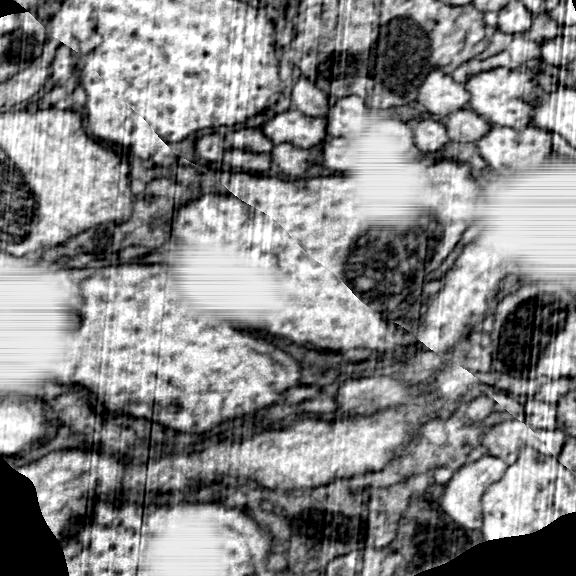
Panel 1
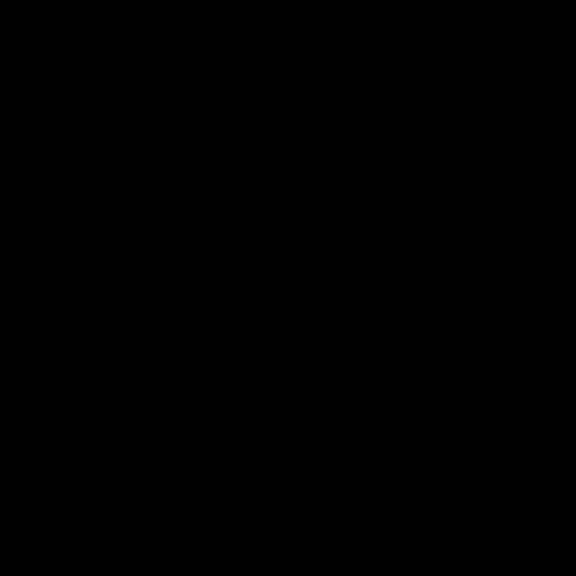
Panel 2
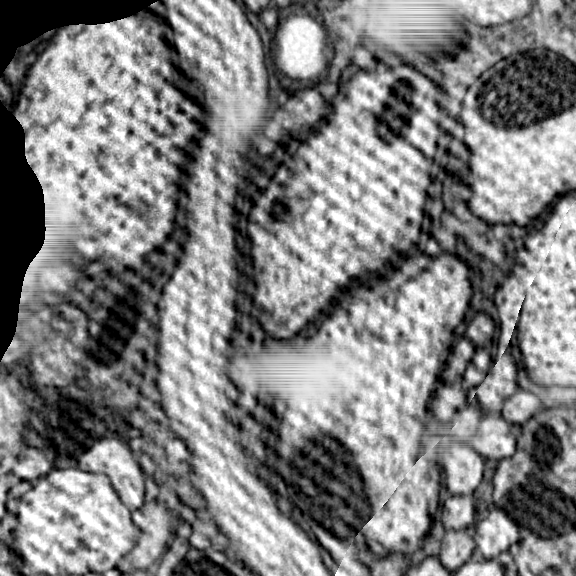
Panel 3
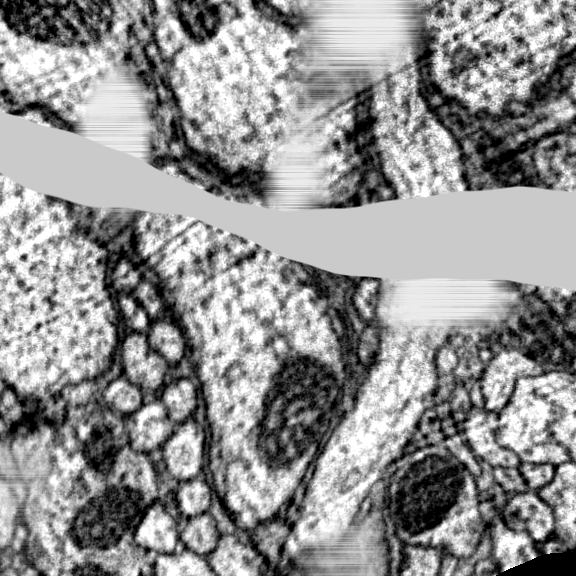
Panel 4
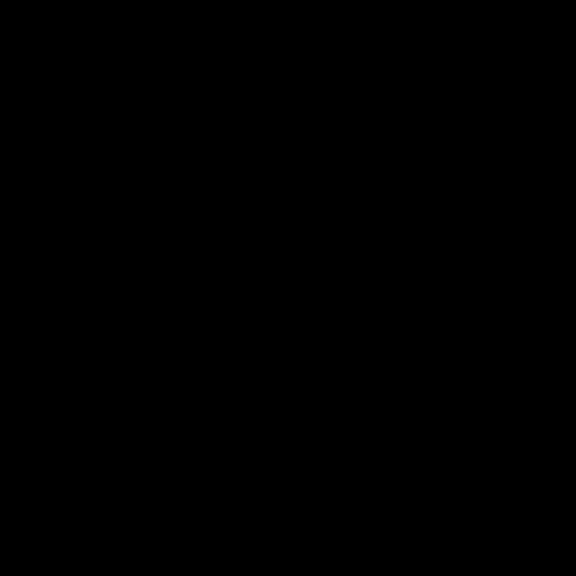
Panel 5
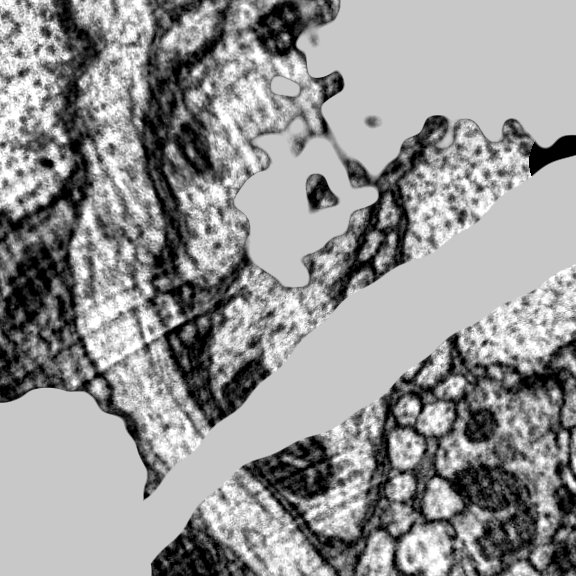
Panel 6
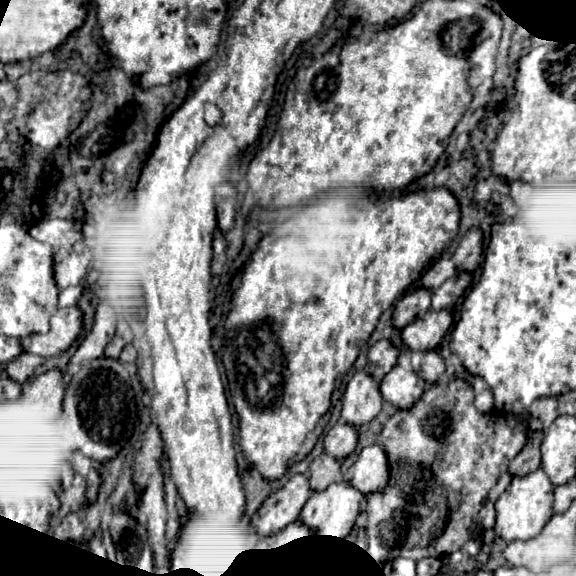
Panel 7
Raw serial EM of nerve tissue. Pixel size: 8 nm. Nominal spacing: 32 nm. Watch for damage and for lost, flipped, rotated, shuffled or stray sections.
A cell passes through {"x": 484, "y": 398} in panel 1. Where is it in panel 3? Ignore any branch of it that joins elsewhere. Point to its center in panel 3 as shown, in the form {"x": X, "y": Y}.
{"x": 189, "y": 495}

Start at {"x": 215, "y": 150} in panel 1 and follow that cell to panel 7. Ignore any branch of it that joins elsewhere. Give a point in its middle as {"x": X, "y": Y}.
{"x": 468, "y": 257}

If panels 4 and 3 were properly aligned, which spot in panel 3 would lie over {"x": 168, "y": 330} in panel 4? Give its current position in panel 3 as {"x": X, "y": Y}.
{"x": 447, "y": 389}

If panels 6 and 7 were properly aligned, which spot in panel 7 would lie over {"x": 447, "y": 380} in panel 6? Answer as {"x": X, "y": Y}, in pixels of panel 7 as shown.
{"x": 429, "y": 357}

